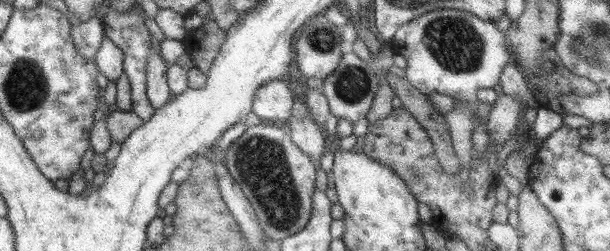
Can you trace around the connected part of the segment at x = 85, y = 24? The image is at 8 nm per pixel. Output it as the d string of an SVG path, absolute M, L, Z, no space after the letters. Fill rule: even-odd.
M96 17L75 22L71 29L74 47L82 57L94 63L94 56L103 37L103 25Z

